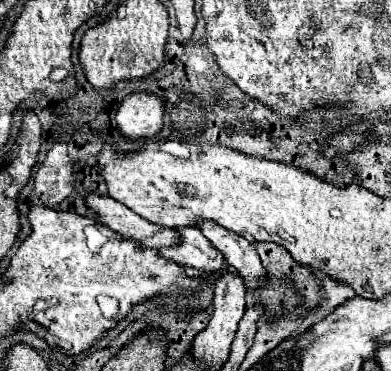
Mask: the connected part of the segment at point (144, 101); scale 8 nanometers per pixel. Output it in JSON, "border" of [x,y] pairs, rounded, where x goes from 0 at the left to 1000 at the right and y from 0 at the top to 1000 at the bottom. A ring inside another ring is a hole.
{"border":[[[340,251],[320,261],[304,283],[294,326],[309,364],[335,380],[396,369],[417,348],[412,261],[381,251]]]}

